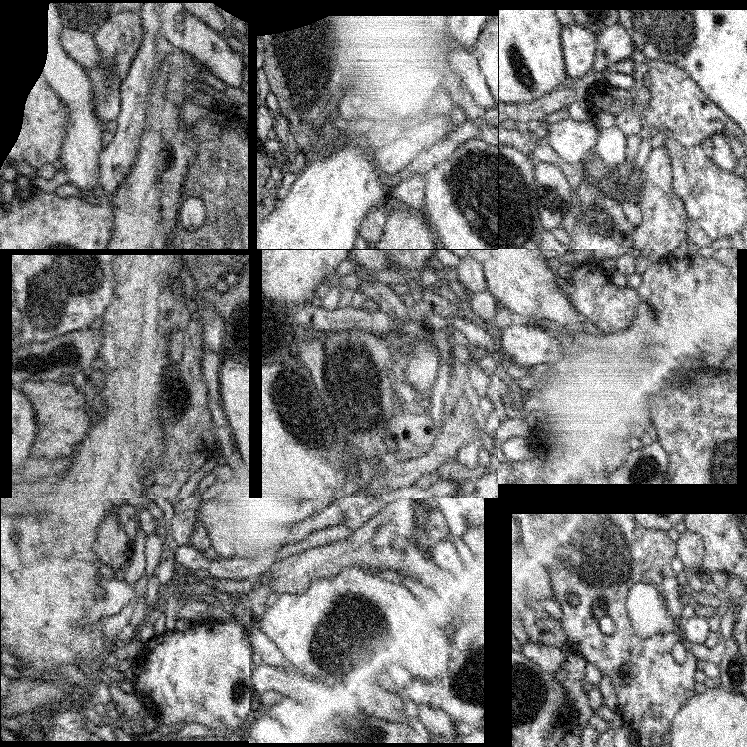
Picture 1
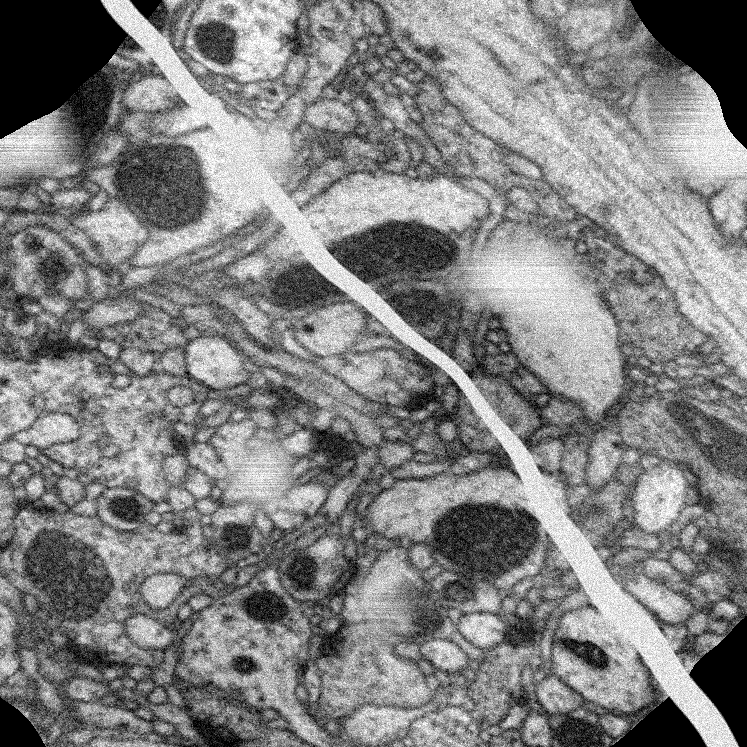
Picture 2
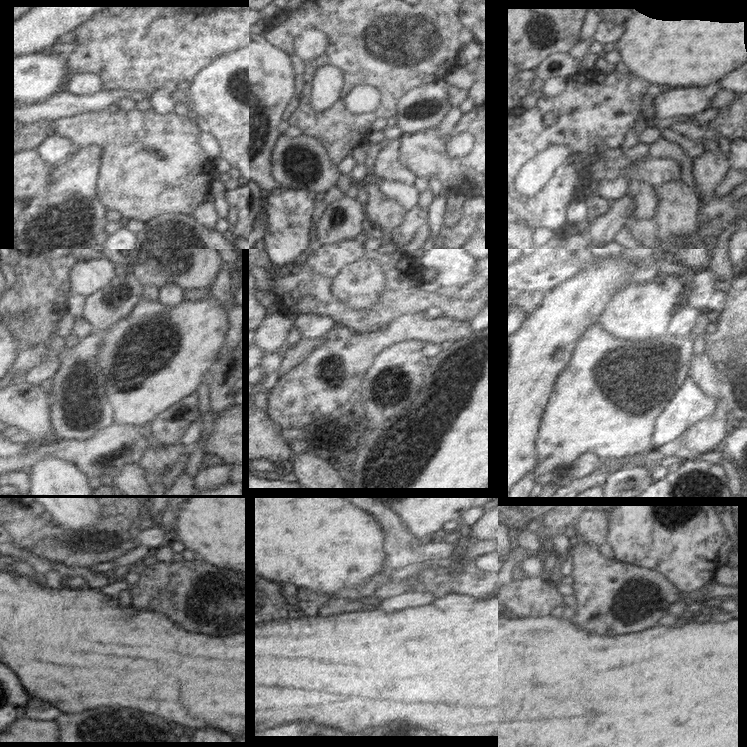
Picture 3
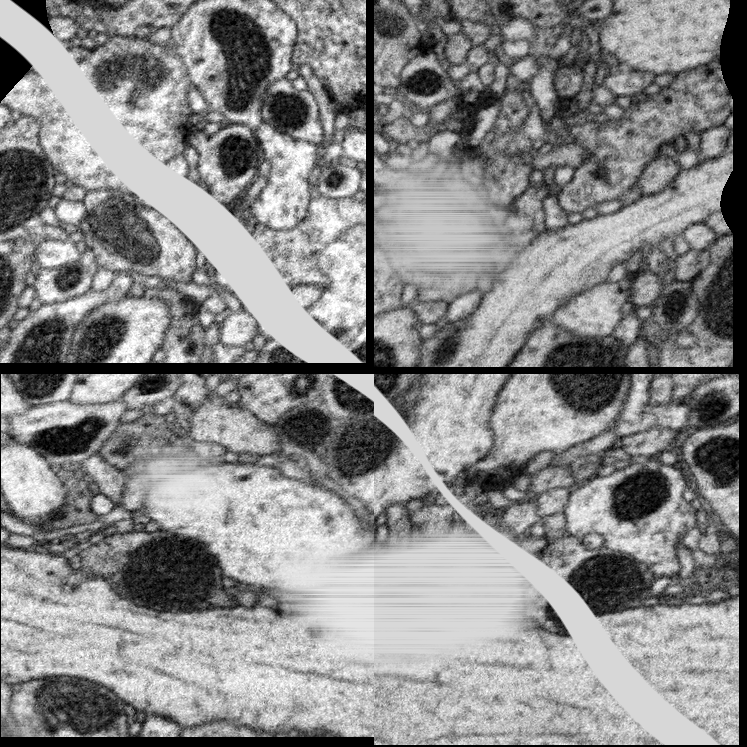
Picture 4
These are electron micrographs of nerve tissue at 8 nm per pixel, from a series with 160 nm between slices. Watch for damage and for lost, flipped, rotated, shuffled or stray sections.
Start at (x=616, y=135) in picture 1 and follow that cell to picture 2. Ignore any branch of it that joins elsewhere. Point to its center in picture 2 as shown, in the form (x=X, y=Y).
(x=442, y=654)

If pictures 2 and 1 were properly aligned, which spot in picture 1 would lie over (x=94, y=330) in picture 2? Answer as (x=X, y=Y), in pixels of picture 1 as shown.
(x=541, y=633)

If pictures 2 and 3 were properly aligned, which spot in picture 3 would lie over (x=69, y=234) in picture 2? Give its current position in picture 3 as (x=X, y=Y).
(x=664, y=276)

